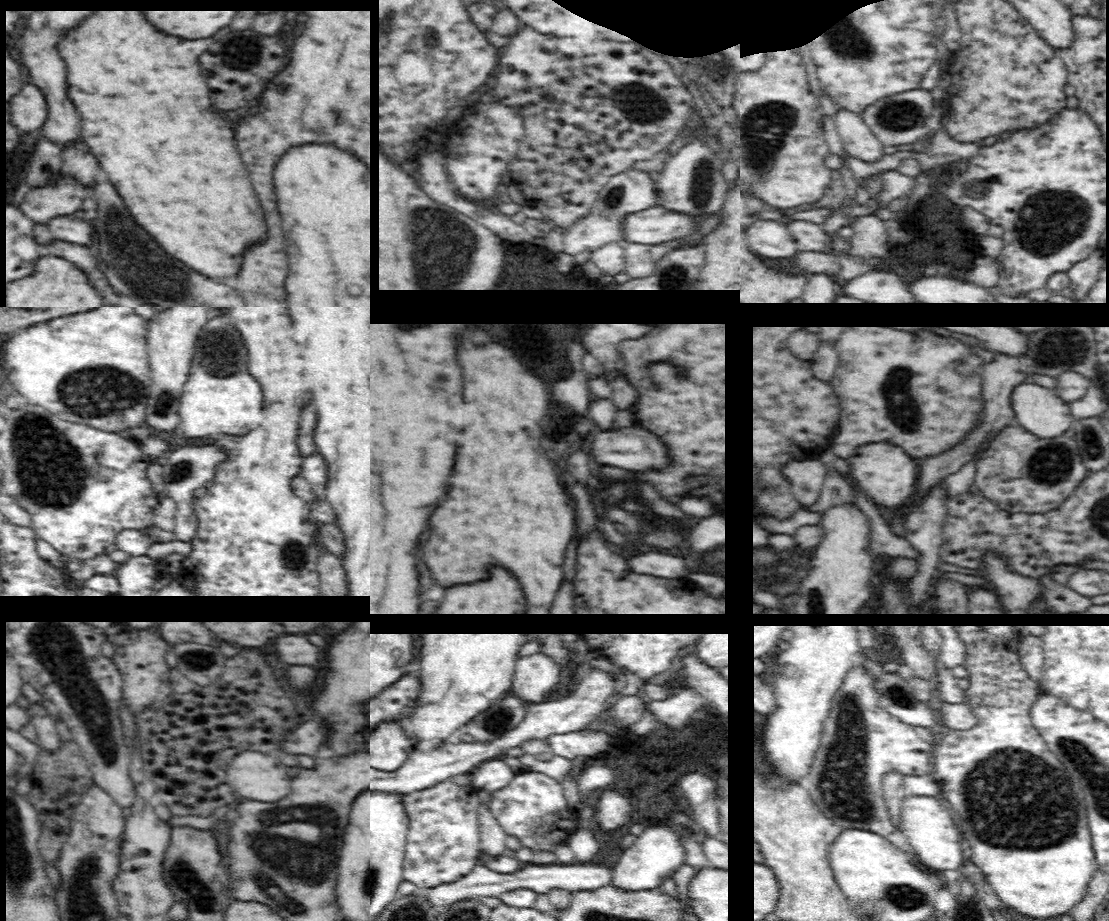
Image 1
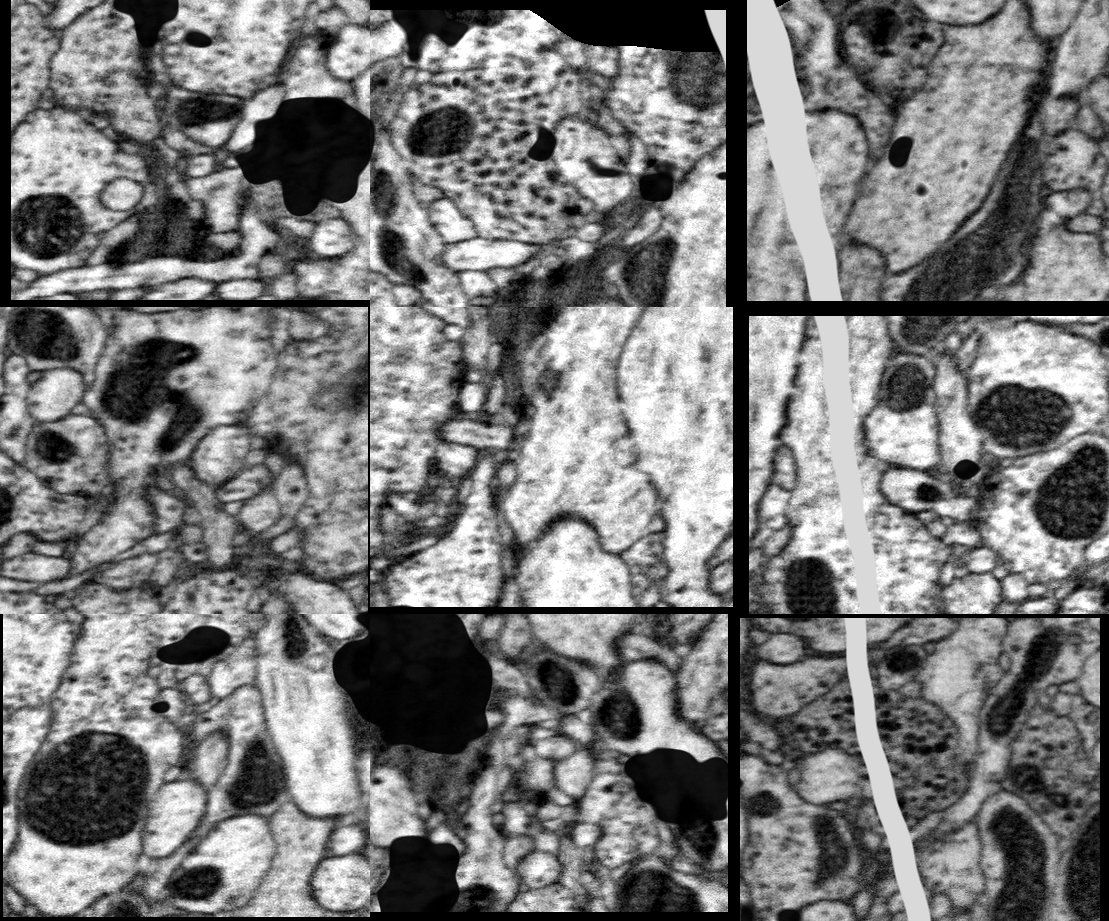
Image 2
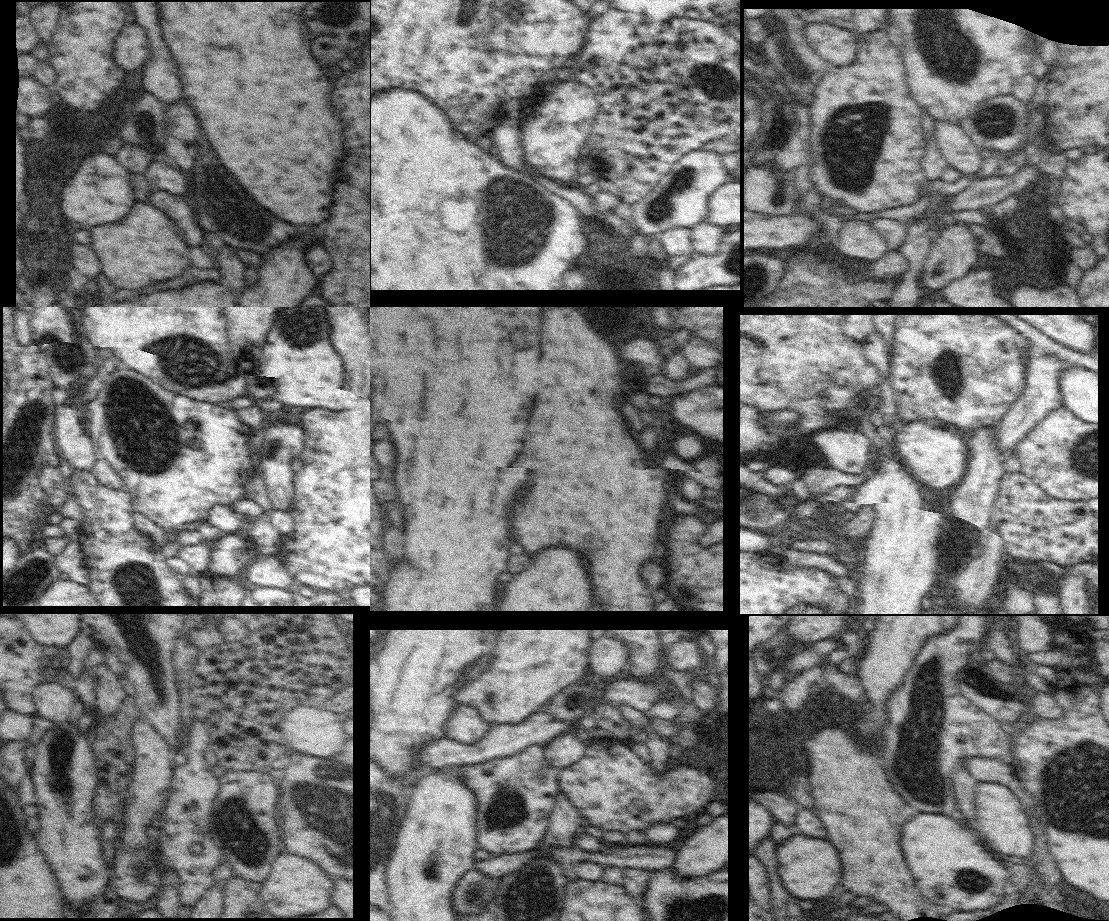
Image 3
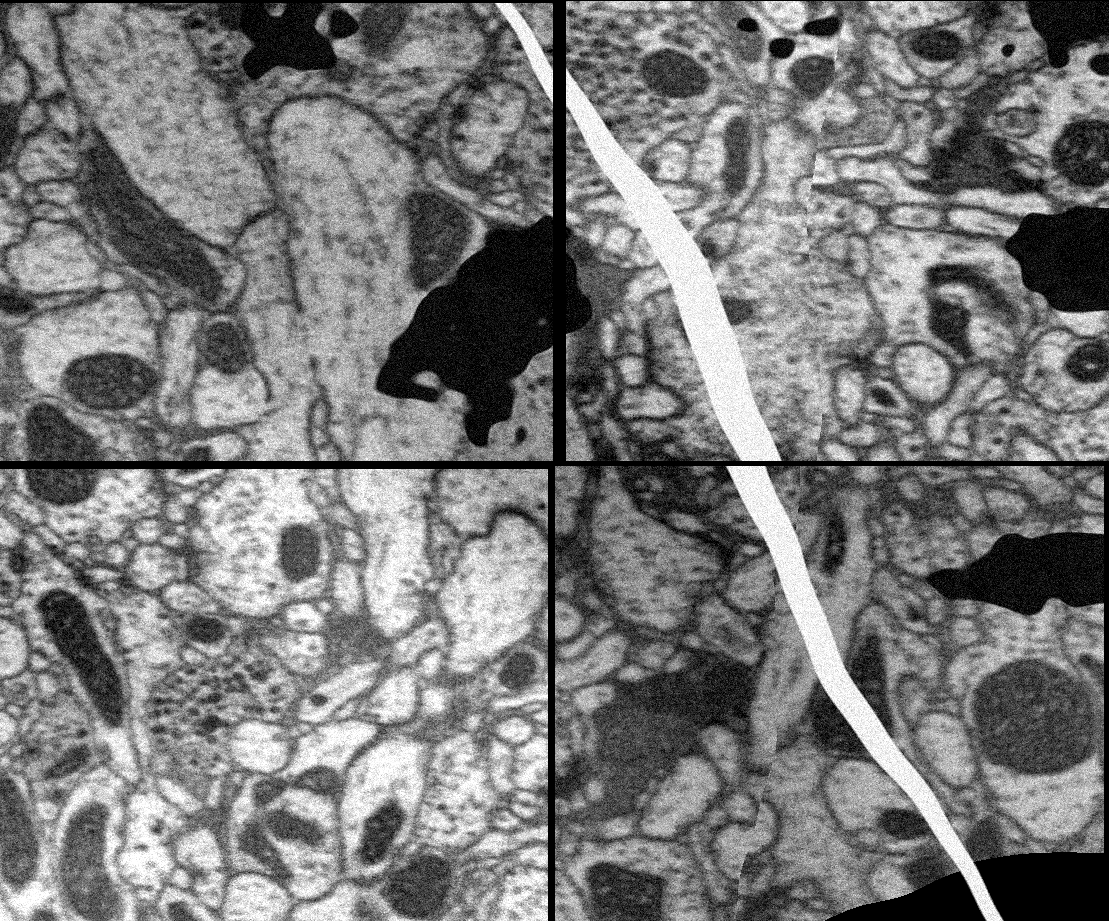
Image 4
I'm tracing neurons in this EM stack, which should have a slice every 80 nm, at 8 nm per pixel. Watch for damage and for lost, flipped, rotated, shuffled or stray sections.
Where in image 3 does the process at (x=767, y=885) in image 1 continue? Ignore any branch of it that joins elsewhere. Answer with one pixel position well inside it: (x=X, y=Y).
(x=810, y=868)

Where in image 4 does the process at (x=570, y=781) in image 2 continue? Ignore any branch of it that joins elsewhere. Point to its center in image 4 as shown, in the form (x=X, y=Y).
(x=500, y=756)

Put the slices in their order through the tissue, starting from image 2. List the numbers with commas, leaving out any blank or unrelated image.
2, 4, 1, 3

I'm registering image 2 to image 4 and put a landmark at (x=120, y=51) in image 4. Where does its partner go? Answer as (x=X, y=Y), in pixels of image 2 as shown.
(x=1001, y=64)

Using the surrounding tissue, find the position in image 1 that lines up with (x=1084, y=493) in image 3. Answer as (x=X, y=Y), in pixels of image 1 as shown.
(x=1035, y=507)

